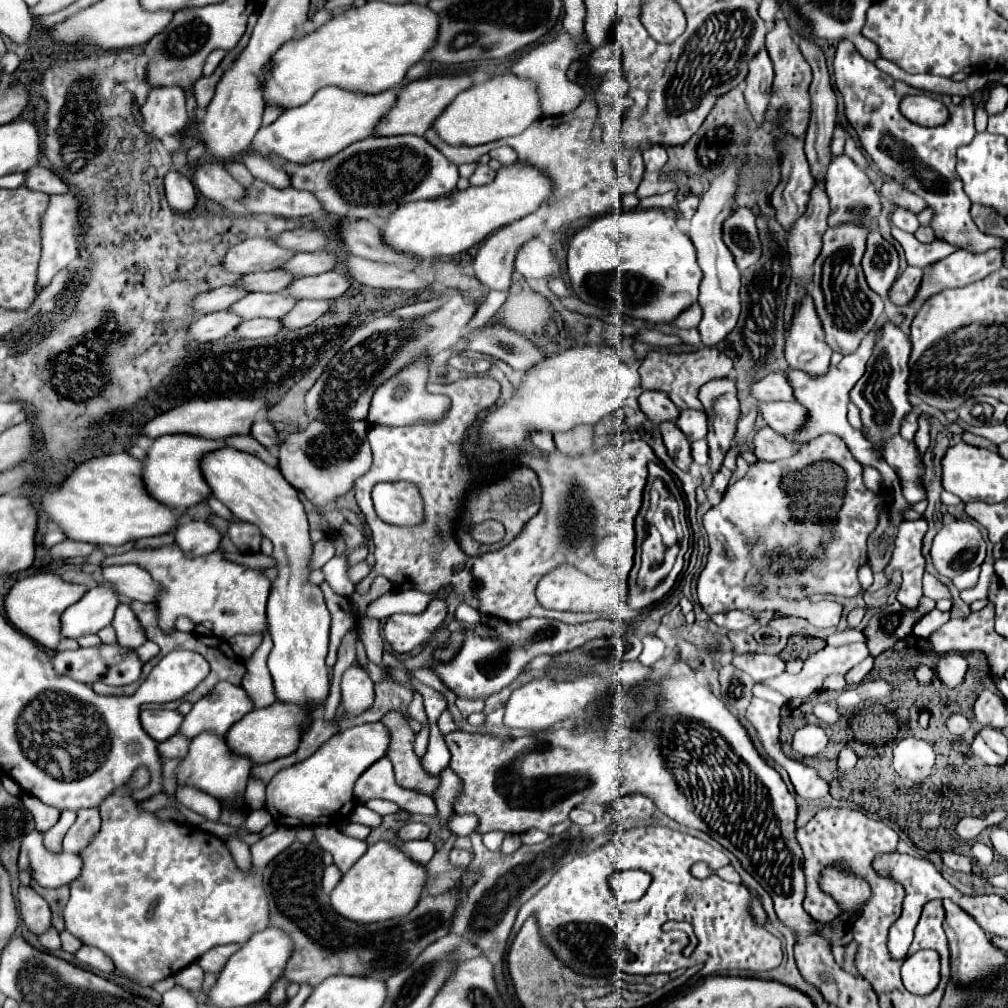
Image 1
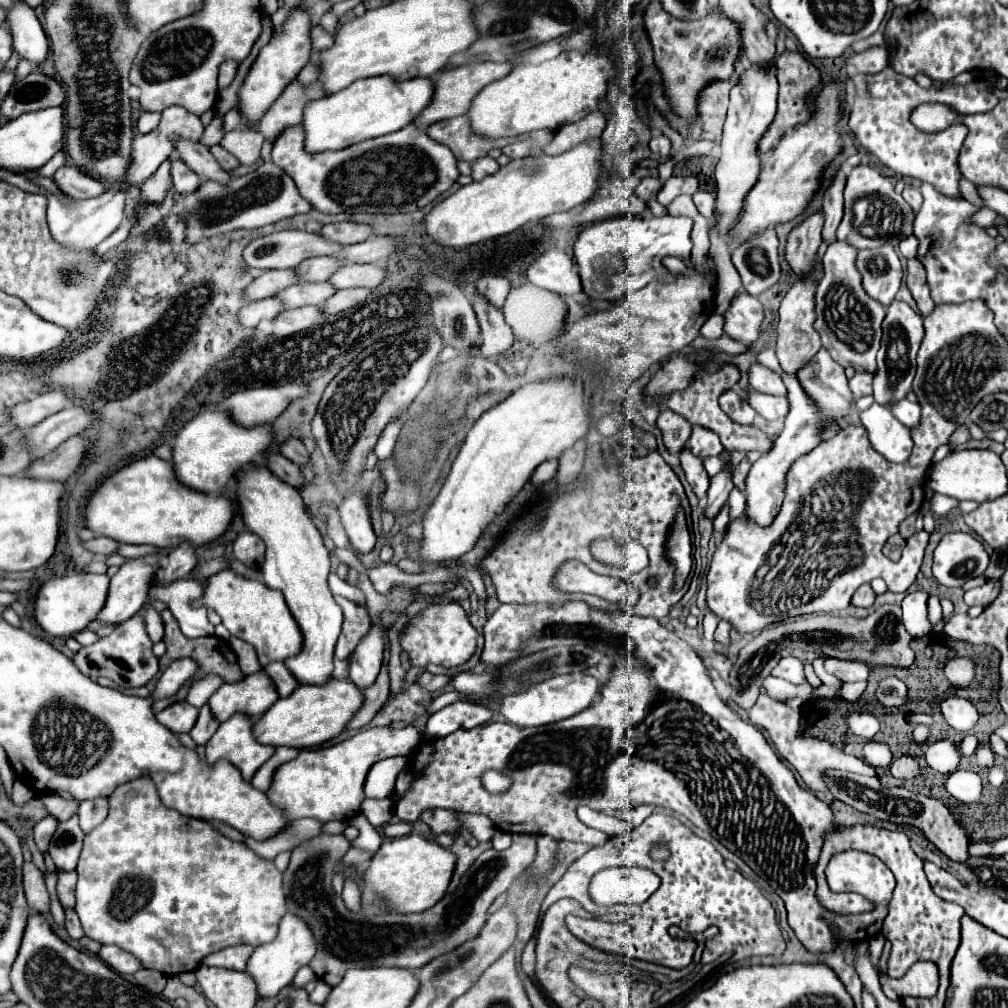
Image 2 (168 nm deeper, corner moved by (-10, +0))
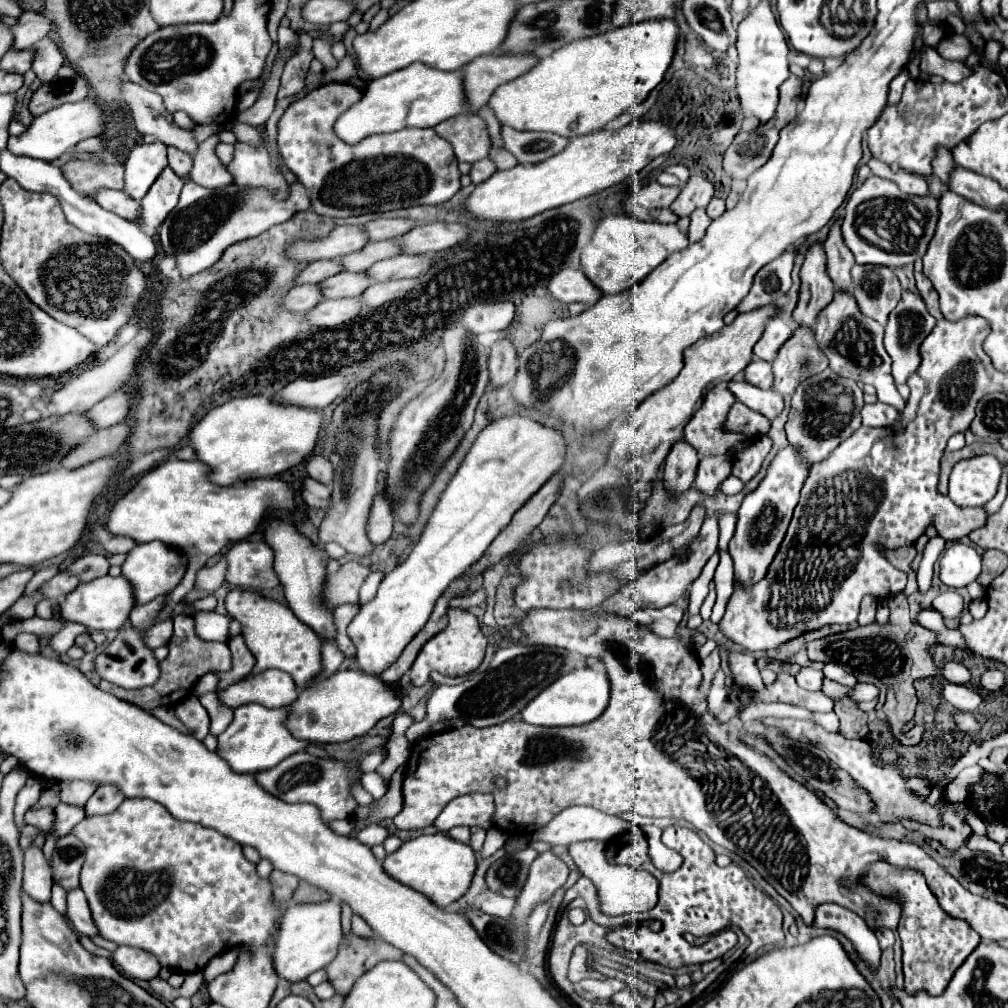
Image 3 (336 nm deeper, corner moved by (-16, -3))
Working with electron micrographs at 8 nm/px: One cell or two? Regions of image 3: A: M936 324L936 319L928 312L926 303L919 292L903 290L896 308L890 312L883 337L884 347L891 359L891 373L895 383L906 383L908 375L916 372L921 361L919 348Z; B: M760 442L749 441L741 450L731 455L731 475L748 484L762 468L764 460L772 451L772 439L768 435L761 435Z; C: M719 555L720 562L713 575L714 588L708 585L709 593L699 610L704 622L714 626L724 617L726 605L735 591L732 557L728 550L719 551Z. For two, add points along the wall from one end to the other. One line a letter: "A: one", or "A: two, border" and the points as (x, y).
A: one
B: one
C: two, border (714, 584), (716, 597), (712, 605), (710, 621)

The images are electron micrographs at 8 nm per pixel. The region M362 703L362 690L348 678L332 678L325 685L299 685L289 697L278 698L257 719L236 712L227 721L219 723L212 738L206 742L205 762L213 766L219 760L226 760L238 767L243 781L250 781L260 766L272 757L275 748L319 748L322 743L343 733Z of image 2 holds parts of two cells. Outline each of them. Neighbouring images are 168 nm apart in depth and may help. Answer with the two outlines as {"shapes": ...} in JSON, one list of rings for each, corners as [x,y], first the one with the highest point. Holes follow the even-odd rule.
{"shapes":[[[[332,678],[325,685],[299,685],[289,697],[278,698],[261,717],[254,719],[253,735],[258,743],[275,748],[319,748],[346,730],[347,722],[362,703],[362,690],[348,678]]],[[[236,712],[227,721],[219,723],[218,729],[212,734],[212,738],[206,742],[205,762],[208,766],[217,764],[219,760],[226,760],[238,767],[243,781],[250,781],[255,777],[256,771],[264,764],[275,752],[275,747],[262,745],[256,741],[253,735],[254,719],[242,713]]]]}

